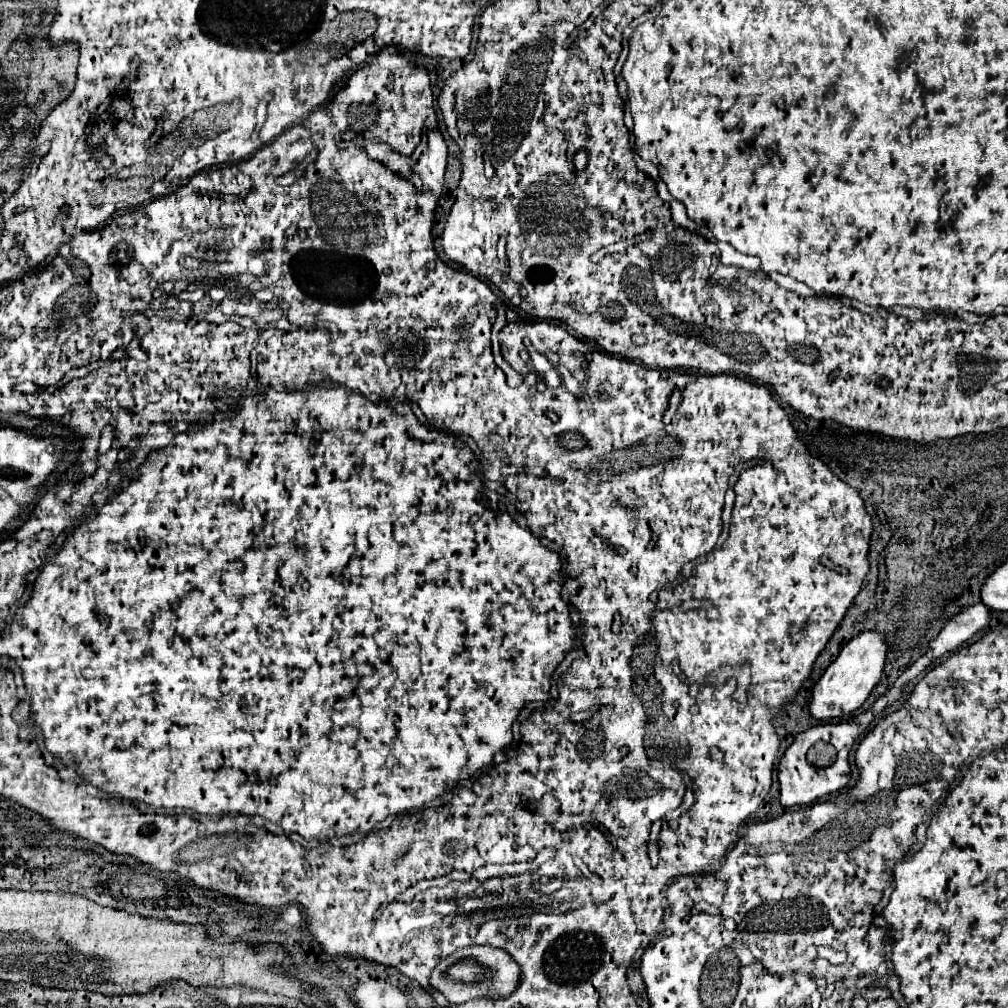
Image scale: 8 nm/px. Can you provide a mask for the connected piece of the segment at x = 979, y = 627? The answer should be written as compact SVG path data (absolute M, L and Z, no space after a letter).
M983 603L967 607L961 615L949 621L949 651L961 647L989 625L989 609Z

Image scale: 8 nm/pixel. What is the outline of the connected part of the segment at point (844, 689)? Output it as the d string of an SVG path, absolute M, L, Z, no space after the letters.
M863 631L857 637L853 637L841 649L839 657L825 669L825 673L815 683L809 701L809 715L815 721L825 721L825 719L849 715L855 709L859 709L881 679L885 655L887 655L887 645L883 635L877 635L875 631Z

